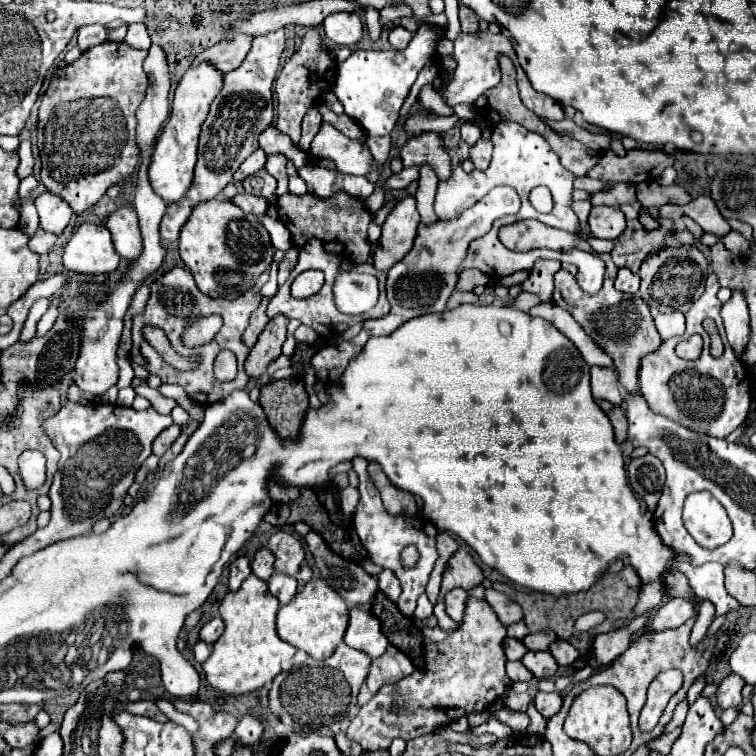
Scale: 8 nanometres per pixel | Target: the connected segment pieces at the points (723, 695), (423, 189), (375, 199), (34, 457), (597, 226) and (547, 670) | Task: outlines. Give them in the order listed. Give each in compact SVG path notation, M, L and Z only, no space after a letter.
M730 673L726 679L722 679L720 687L718 687L718 705L722 709L728 709L728 707L738 707L742 703L742 687L744 687L744 679L740 675L734 675Z
M422 167L420 169L420 181L418 181L418 191L416 191L416 207L420 213L420 223L436 223L436 213L434 213L434 195L436 195L436 185L438 185L438 175L434 175L432 167Z
M378 187L378 191L374 191L374 195L370 195L366 199L366 205L372 213L376 213L384 207L384 199L386 199L386 187Z
M24 451L20 461L20 475L28 489L36 489L44 483L46 477L46 457L40 451Z
M592 207L588 225L594 237L616 239L618 235L622 235L626 227L626 219L624 219L624 213L616 207Z
M528 651L522 663L532 671L536 679L550 679L558 671L558 663L548 651Z

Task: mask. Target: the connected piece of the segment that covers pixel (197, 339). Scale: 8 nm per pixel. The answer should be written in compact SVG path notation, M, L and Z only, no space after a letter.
M212 315L212 317L202 317L198 319L196 323L192 323L186 333L184 333L184 343L188 347L194 347L194 345L204 345L208 343L216 333L218 329L222 327L222 319L218 315Z

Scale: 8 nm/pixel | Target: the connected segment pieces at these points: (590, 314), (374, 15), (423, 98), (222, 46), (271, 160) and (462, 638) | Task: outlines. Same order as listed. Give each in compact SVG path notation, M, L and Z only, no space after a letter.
M600 253L598 257L606 263L606 279L604 279L602 289L596 295L586 295L568 271L558 271L556 273L556 289L554 289L552 299L558 307L566 309L606 353L612 355L622 387L626 391L638 391L640 359L644 355L648 355L650 351L658 349L662 339L654 327L648 305L634 295L626 295L626 293L620 293L614 289L614 279L616 279L618 267L614 265L610 253Z
M366 7L366 27L368 27L370 39L372 39L372 41L378 41L380 35L382 35L382 25L380 25L380 15L378 15L378 11L372 9L372 7Z
M430 84L421 89L418 96L420 105L423 109L432 111L437 115L450 116L453 114L452 107L448 106L441 98L441 95L435 92Z
M238 35L232 41L220 41L214 47L198 53L192 61L192 67L198 67L198 63L210 63L212 67L218 67L218 71L234 71L248 55L252 45L250 35Z
M270 155L264 169L278 181L278 189L276 189L276 195L284 195L288 193L288 173L286 173L286 163L288 159L284 155Z
M468 597L462 625L442 643L438 643L436 659L434 649L430 649L432 645L426 645L426 669L416 671L394 685L384 685L360 709L360 713L352 717L346 735L364 749L378 751L388 749L396 737L414 739L418 735L436 731L436 727L448 725L454 717L461 718L470 714L470 711L484 711L510 685L504 669L504 639L506 627L500 623L492 607L484 599Z

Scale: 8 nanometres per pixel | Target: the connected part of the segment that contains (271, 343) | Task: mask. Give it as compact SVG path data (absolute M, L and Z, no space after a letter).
M278 315L260 333L256 345L250 349L246 363L244 363L244 369L250 377L260 377L266 371L266 367L276 357L280 357L280 353L282 353L280 349L286 339L286 327L288 327L288 319L284 315Z

